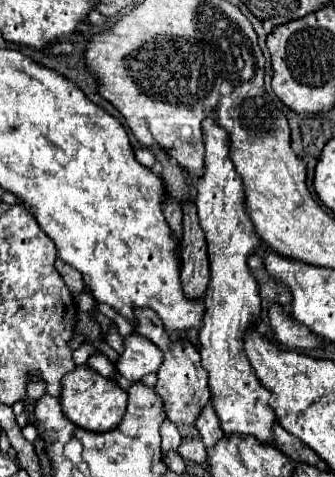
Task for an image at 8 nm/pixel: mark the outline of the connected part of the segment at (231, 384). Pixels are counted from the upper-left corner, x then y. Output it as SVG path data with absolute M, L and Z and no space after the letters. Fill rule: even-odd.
M209 114L203 122L203 134L205 134L205 174L197 182L197 216L199 224L205 232L207 246L209 246L209 286L205 292L205 318L203 318L203 328L199 330L199 352L201 352L201 364L209 374L209 390L211 390L211 404L213 410L219 416L221 430L225 434L251 434L259 438L261 442L269 442L273 438L273 424L277 422L275 410L269 406L271 392L261 386L259 378L253 374L253 368L243 352L243 330L253 322L253 318L259 318L261 312L261 298L259 298L259 286L257 280L251 276L247 258L255 254L261 246L257 234L253 232L253 226L245 214L243 208L243 184L241 178L235 172L235 166L229 158L229 138L227 132L223 132L215 122L213 116Z

